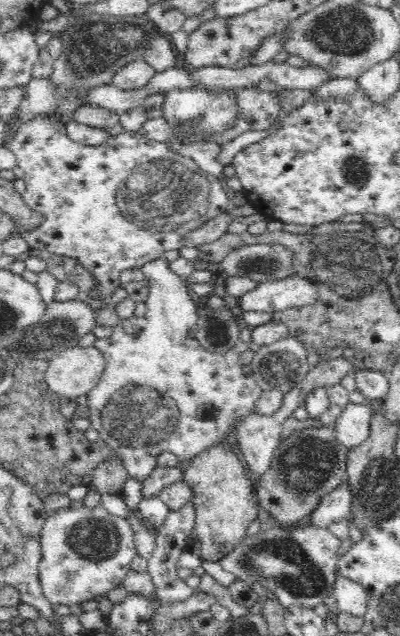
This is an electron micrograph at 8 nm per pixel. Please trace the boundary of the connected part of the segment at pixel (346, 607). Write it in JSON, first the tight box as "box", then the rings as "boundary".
{"box":[332,574,367,616],"boundary":[[[338,574],[332,596],[337,600],[339,611],[354,616],[365,615],[367,611],[367,594],[361,584]]]}

